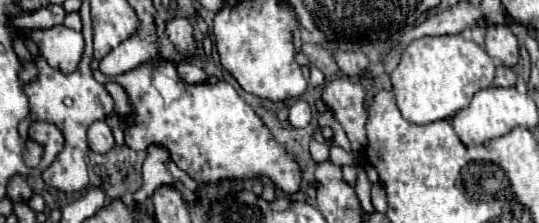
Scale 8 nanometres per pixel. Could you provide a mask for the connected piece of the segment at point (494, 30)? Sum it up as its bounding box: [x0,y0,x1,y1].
[486,24,518,66]

